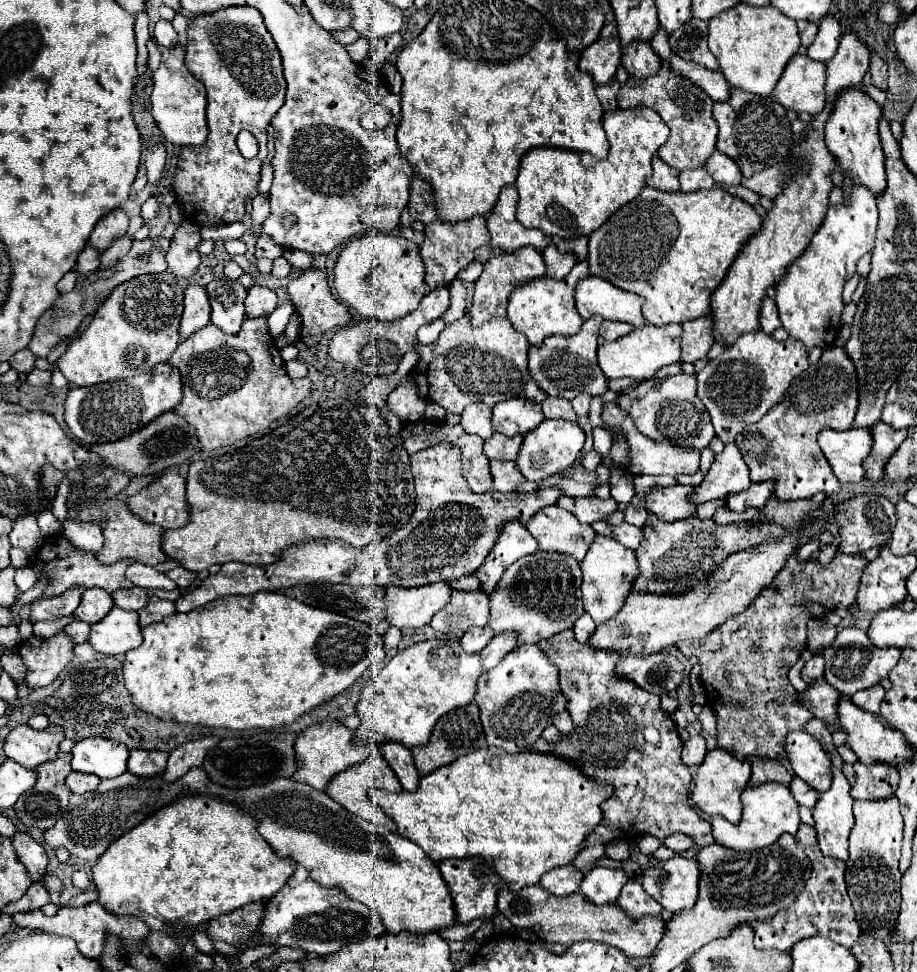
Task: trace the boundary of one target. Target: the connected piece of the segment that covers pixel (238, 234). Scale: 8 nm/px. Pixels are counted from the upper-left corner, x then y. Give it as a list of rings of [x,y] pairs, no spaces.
[[[234,222],[228,225],[219,226],[203,226],[200,228],[201,238],[203,240],[212,239],[217,240],[240,240],[245,232],[244,225],[240,222]]]

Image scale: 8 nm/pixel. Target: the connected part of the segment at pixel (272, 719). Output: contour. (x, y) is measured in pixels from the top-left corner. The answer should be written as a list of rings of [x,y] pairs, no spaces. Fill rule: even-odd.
[[[259,592],[251,596],[223,596],[217,598],[201,608],[195,608],[187,614],[173,614],[167,616],[167,620],[161,620],[157,624],[149,624],[143,628],[143,644],[135,650],[129,650],[123,660],[123,676],[127,690],[131,692],[131,698],[135,706],[151,712],[153,716],[159,716],[161,720],[175,720],[175,722],[187,722],[187,724],[203,724],[211,728],[231,728],[231,730],[249,730],[249,728],[275,728],[275,726],[287,726],[299,720],[303,714],[311,712],[317,706],[327,704],[337,694],[347,690],[363,672],[379,664],[385,658],[383,648],[383,636],[379,636],[367,622],[359,622],[353,618],[347,618],[343,614],[327,612],[321,608],[307,606],[295,598],[289,598],[285,594],[277,592]]]

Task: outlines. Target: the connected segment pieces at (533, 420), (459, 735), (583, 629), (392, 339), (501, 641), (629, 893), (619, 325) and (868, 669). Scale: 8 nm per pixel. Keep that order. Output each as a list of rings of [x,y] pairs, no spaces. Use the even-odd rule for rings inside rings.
[[[515,398],[493,406],[493,428],[503,436],[525,436],[543,420],[541,404],[527,398]]]
[[[471,702],[467,706],[461,706],[461,708],[455,708],[447,714],[443,714],[435,724],[429,742],[425,746],[411,748],[411,754],[415,758],[415,766],[421,772],[421,776],[427,776],[441,766],[451,764],[459,756],[465,756],[479,748],[487,748],[487,740],[485,740],[485,732],[483,732],[481,720],[479,720],[479,706],[475,702]]]
[[[583,614],[583,616],[575,622],[573,632],[575,632],[575,640],[577,640],[579,644],[587,644],[589,638],[591,638],[591,634],[595,632],[595,622],[591,620],[591,616]]]
[[[437,288],[433,292],[429,292],[419,308],[415,312],[411,312],[409,316],[405,316],[403,320],[395,320],[395,322],[375,322],[375,320],[361,320],[353,326],[345,326],[341,330],[335,332],[335,336],[329,342],[329,356],[345,366],[351,366],[355,370],[361,370],[365,374],[371,376],[389,376],[397,370],[399,360],[403,358],[405,352],[413,350],[417,344],[417,330],[425,324],[435,322],[437,318],[441,318],[451,306],[451,296],[449,296],[449,288]]]
[[[509,632],[497,634],[497,636],[479,652],[481,662],[483,662],[483,672],[495,668],[495,666],[503,660],[503,656],[505,656],[509,650],[513,650],[515,646],[517,646],[517,644],[515,644],[515,634],[509,634]]]
[[[629,880],[623,886],[623,890],[621,890],[621,894],[619,894],[619,898],[617,898],[615,904],[621,910],[625,910],[633,920],[641,920],[643,916],[659,916],[661,910],[663,910],[661,904],[655,902],[643,890],[643,886],[641,886],[639,880]]]
[[[605,320],[605,322],[601,324],[599,336],[601,336],[603,340],[611,342],[611,340],[617,340],[617,338],[625,336],[625,334],[631,332],[631,330],[633,330],[631,324],[625,324],[625,322],[609,322],[609,320]]]
[[[841,628],[835,644],[823,652],[825,658],[825,680],[845,696],[853,696],[859,690],[879,684],[899,662],[899,648],[875,648],[867,640],[867,634],[857,628]]]

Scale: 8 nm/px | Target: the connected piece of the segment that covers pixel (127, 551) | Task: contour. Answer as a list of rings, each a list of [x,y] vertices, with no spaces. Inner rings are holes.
[[[111,498],[111,500],[103,502],[103,516],[105,516],[105,530],[103,530],[105,544],[103,544],[103,550],[97,554],[97,560],[101,564],[115,564],[123,558],[133,558],[137,562],[153,566],[159,572],[169,572],[179,566],[179,562],[175,558],[171,558],[163,552],[163,528],[159,528],[155,524],[147,524],[147,522],[139,520],[137,516],[133,516],[133,512],[125,504],[125,500]]]

